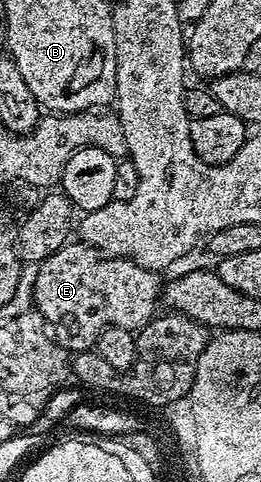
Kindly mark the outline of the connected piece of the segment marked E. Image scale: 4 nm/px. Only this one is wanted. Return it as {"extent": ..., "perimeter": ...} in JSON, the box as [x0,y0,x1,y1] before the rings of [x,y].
{"extent":[34,243,162,350],"perimeter":[[[69,243],[40,262],[34,303],[43,317],[58,327],[63,340],[69,346],[72,344],[74,350],[95,350],[100,337],[111,329],[140,331],[155,318],[152,316],[156,313],[156,304],[159,306],[162,301],[160,277],[157,270],[142,267],[126,257],[106,257],[83,243]]]}

